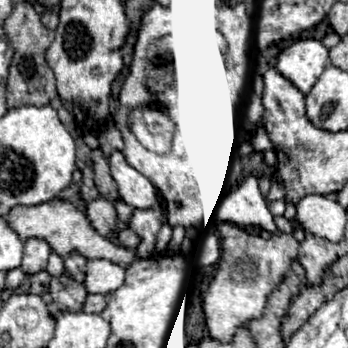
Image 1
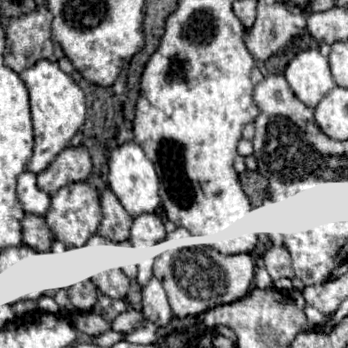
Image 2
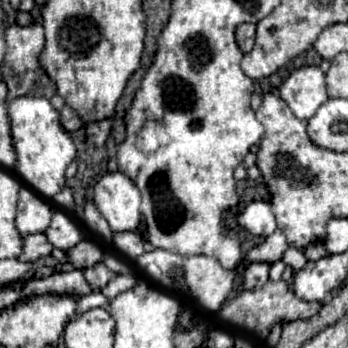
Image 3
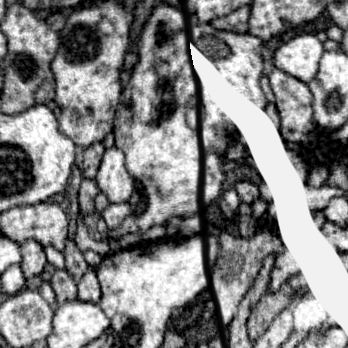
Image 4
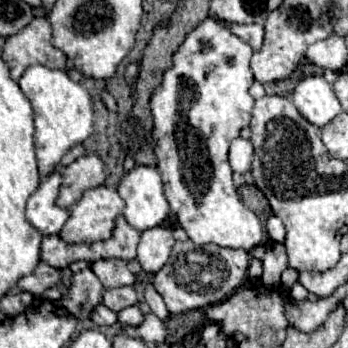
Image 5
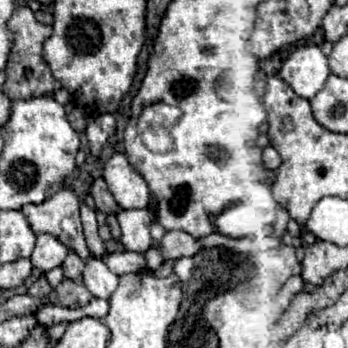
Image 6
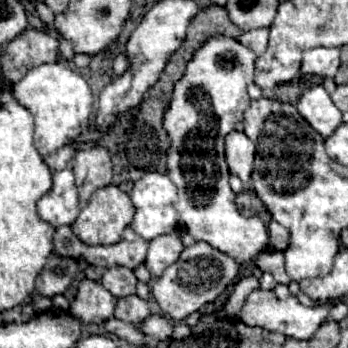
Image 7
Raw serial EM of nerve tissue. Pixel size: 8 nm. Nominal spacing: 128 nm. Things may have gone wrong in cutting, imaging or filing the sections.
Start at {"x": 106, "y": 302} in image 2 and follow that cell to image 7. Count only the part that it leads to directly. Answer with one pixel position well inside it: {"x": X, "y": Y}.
{"x": 131, "y": 310}

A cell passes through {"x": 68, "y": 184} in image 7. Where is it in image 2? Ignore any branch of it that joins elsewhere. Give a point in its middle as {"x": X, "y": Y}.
{"x": 36, "y": 202}

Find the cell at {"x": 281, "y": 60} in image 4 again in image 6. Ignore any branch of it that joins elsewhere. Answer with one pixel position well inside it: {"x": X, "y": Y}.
{"x": 307, "y": 70}

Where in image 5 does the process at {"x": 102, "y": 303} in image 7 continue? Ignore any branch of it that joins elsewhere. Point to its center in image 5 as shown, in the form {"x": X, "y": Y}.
{"x": 86, "y": 294}

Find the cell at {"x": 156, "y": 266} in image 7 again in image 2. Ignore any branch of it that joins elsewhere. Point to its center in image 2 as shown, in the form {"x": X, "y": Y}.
{"x": 147, "y": 231}

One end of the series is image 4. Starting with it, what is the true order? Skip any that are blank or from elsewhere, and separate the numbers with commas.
4, 1, 6, 3, 2, 5, 7

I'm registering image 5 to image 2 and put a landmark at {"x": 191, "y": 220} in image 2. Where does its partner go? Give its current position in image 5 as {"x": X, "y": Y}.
{"x": 192, "y": 223}

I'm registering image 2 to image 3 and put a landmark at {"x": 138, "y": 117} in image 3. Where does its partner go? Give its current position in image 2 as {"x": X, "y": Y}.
{"x": 143, "y": 88}

